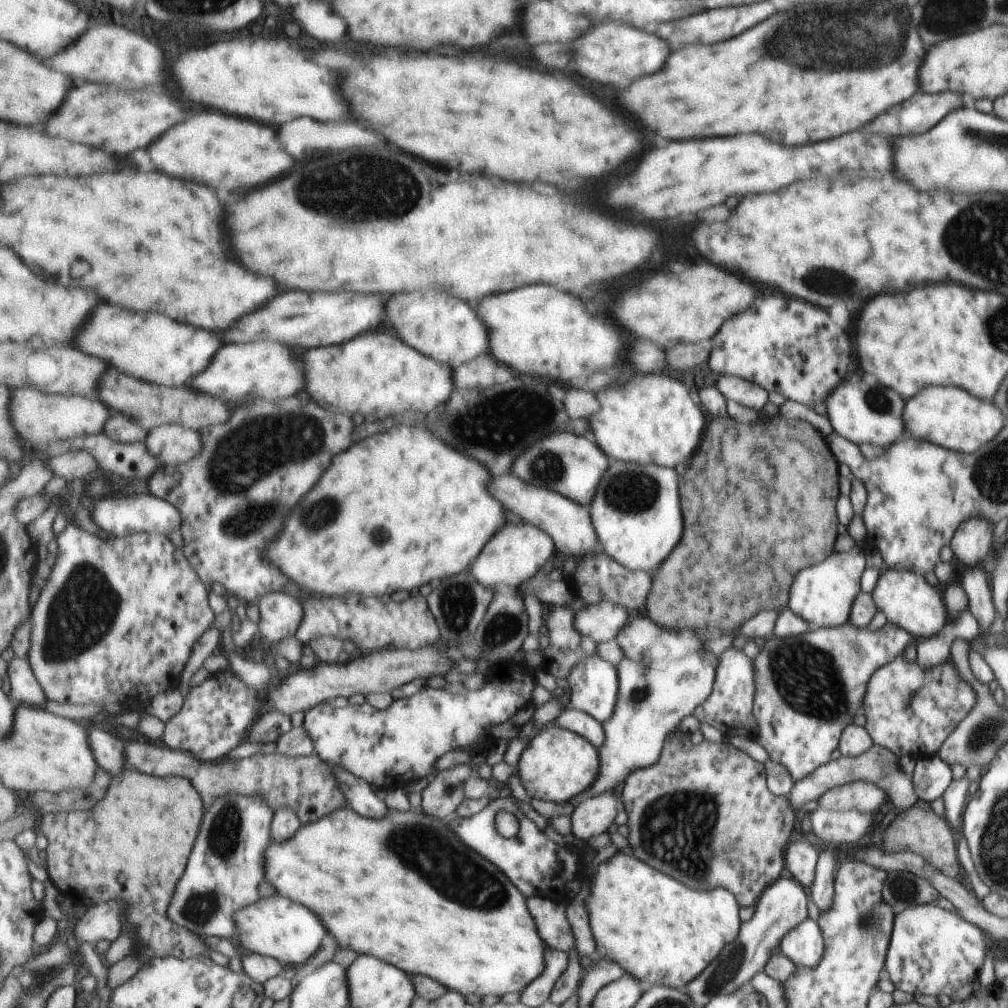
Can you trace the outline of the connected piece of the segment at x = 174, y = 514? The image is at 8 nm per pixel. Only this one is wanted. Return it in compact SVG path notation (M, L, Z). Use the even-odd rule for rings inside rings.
M141 489L138 495L113 495L93 500L90 512L92 521L101 532L115 537L125 537L133 533L154 533L167 535L169 532L180 531L182 516L176 506L162 498L155 497L147 489Z

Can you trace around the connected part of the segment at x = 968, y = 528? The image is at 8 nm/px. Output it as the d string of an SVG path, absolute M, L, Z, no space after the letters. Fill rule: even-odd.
M971 517L960 522L952 534L952 545L949 547L957 562L957 571L973 567L977 560L989 552L993 525L983 517Z

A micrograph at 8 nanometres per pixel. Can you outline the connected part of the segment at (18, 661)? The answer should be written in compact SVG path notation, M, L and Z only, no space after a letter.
M14 656L7 662L6 676L11 684L11 698L29 706L41 707L48 700L26 657Z

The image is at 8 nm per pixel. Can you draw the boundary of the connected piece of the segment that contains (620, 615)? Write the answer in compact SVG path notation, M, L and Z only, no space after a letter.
M599 601L595 604L585 604L583 608L574 612L572 625L581 636L598 643L615 638L628 616L628 612L622 606Z

